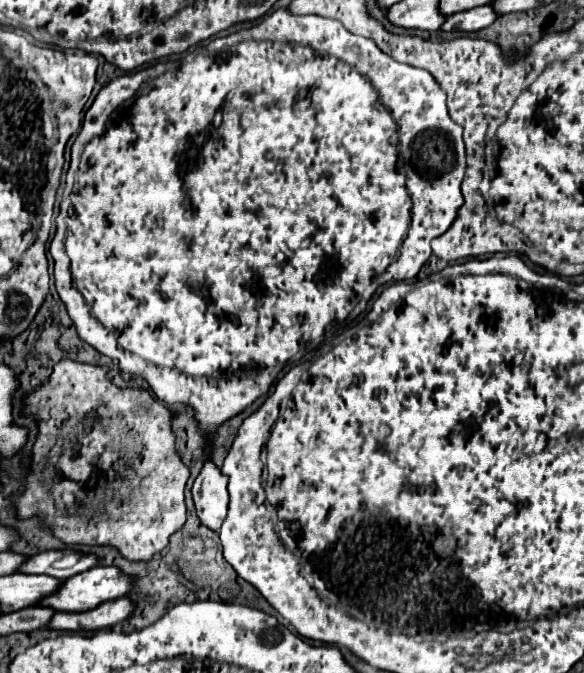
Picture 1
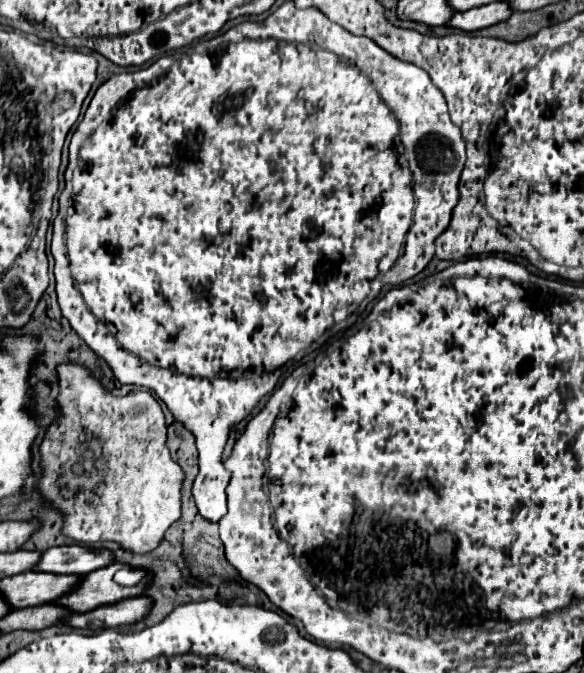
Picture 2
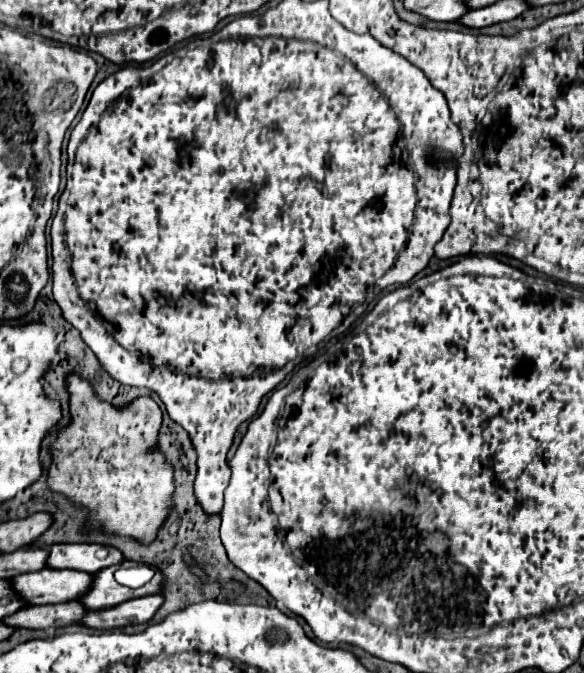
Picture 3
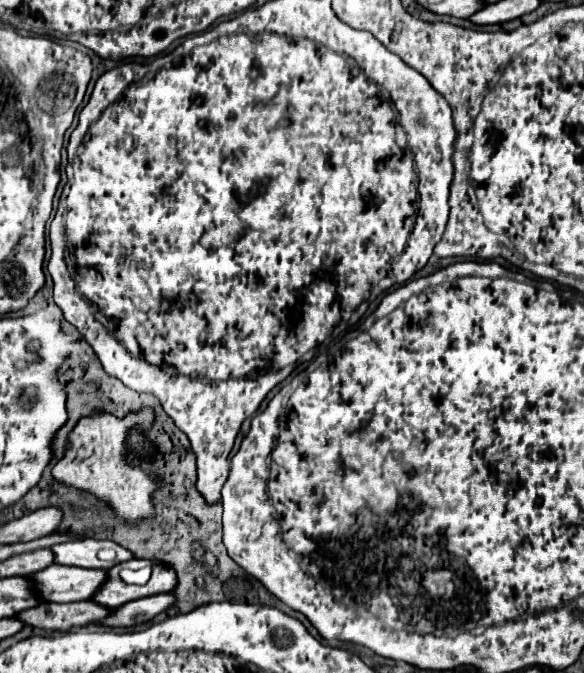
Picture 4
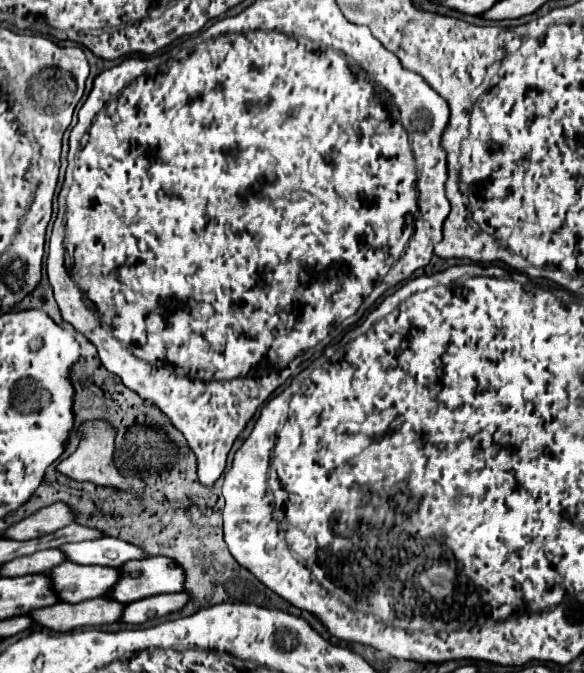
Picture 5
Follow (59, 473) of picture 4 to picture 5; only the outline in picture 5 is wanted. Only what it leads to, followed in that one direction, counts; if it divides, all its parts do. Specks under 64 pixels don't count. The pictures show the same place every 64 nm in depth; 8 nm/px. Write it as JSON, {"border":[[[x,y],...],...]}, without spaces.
{"border":[[[98,420],[98,424],[84,424],[80,428],[84,432],[84,438],[80,442],[80,446],[76,448],[76,452],[72,456],[68,456],[66,460],[62,460],[58,464],[58,470],[62,474],[68,474],[76,480],[92,480],[96,484],[102,484],[102,486],[116,486],[116,488],[132,488],[136,492],[142,490],[144,482],[138,480],[138,478],[122,478],[116,470],[116,466],[112,464],[112,452],[114,452],[114,428],[102,420]]]}

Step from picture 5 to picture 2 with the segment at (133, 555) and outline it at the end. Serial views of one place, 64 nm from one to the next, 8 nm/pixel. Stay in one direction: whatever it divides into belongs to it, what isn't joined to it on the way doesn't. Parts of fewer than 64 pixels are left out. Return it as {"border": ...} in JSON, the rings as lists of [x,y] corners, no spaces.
{"border":[[[72,544],[72,546],[54,546],[54,548],[46,550],[34,570],[86,576],[88,572],[110,566],[112,562],[114,560],[112,560],[110,550],[100,550],[99,552],[86,548],[86,546],[80,546],[80,544]]]}

